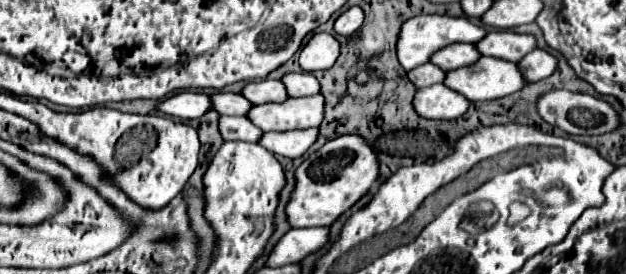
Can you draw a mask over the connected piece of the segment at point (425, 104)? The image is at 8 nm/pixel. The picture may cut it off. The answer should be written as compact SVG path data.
M439 83L427 89L417 89L413 105L417 115L425 119L457 119L467 111L469 101Z

